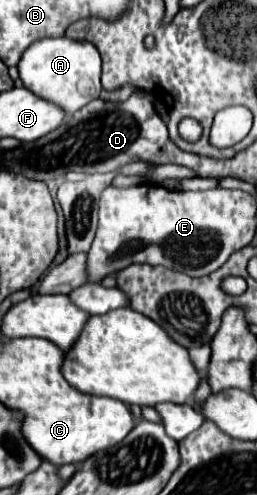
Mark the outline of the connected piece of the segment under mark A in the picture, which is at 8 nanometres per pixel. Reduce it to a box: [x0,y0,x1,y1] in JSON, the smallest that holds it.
[19,37,101,113]

